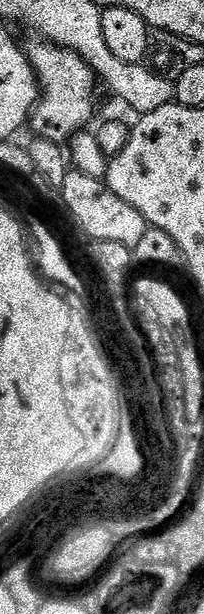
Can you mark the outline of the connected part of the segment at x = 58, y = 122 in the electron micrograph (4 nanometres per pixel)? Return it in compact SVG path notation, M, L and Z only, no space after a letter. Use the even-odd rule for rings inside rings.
M34 37L30 44L25 44L24 50L38 77L40 88L38 106L28 120L29 130L34 130L35 136L65 144L83 129L90 127L90 118L94 115L94 90L100 87L100 80L84 61L84 57L72 49L64 49L44 38Z

